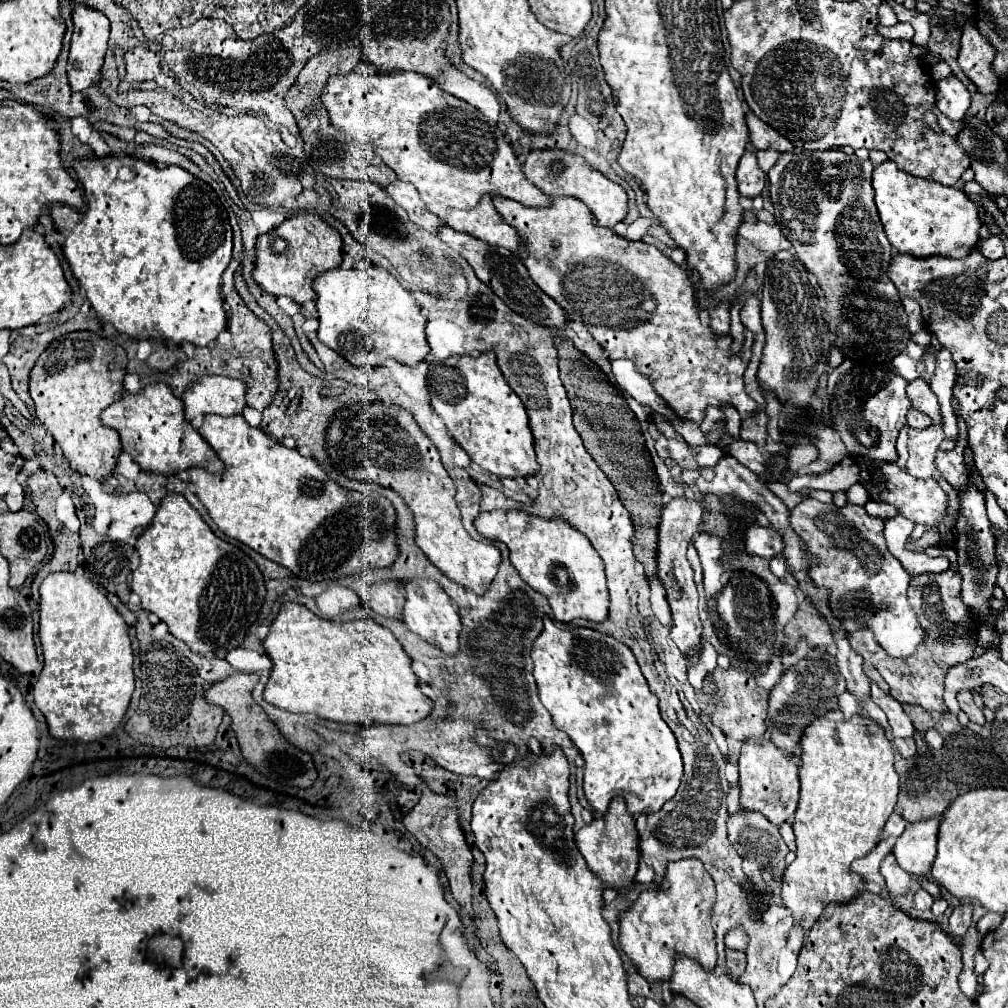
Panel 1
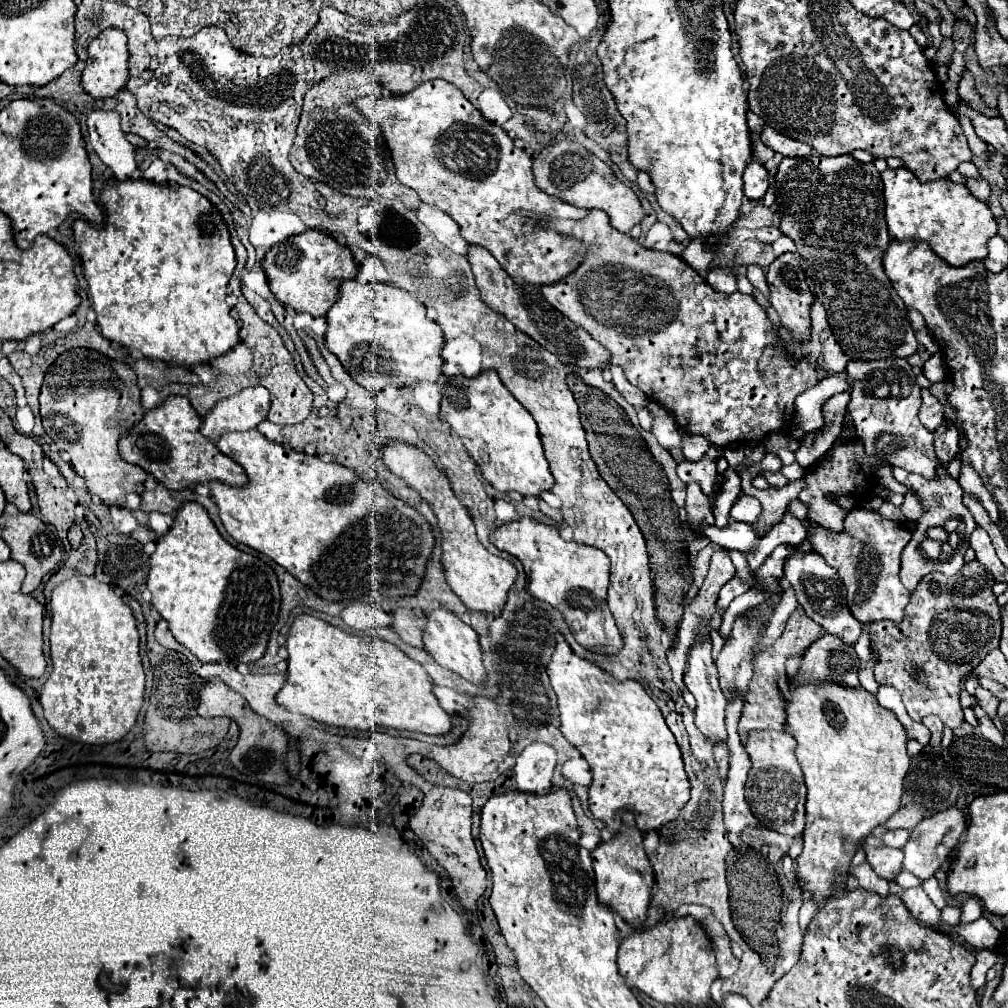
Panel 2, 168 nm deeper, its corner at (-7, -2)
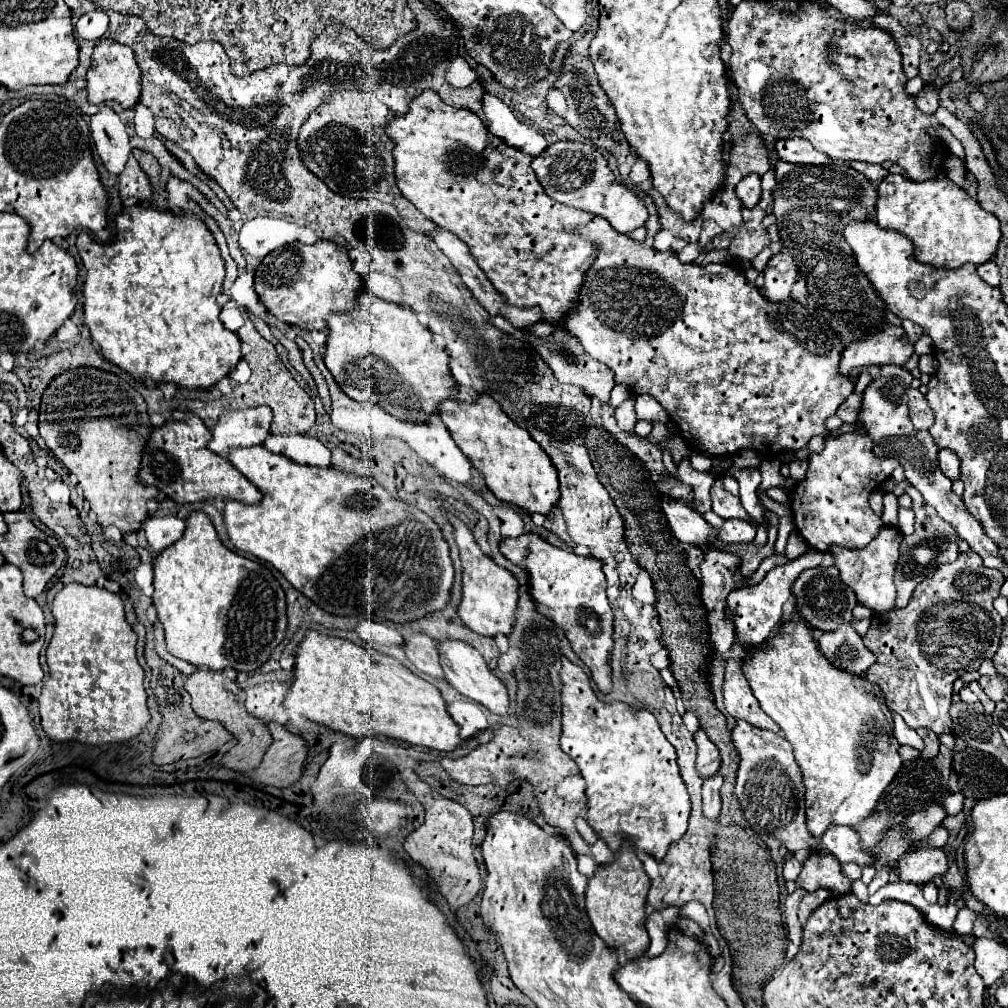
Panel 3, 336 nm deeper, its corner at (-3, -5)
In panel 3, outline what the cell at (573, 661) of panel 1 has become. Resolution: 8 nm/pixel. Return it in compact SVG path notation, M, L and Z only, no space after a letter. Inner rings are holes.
M565 657L561 681L561 749L577 763L587 783L587 823L611 851L617 853L625 839L639 839L643 851L661 861L669 845L677 843L687 831L687 815L691 811L675 749L667 743L653 713L633 711L625 703L601 703L583 669Z

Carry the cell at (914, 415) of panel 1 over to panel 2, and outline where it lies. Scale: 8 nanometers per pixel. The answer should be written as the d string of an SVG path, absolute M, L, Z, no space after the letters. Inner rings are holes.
M923 390L921 398L923 398L923 404L919 408L919 420L927 430L935 430L945 420L943 406L929 390Z

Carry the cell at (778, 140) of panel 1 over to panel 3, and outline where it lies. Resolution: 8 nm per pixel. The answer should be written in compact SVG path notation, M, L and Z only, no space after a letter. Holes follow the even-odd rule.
M781 139L775 141L775 149L781 161L797 165L827 165L831 159L819 153L807 139Z

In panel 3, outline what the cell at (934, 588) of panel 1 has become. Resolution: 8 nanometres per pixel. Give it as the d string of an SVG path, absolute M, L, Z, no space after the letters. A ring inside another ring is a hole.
M967 551L959 553L953 563L937 565L937 569L915 587L905 609L893 609L885 615L873 615L863 643L877 657L877 661L865 675L871 683L877 683L881 687L889 711L901 715L909 727L925 727L937 735L953 731L949 707L955 679L969 671L977 671L981 661L991 659L999 647L1003 619L993 609L993 601L999 597L1003 583L1005 579L1003 575L999 575L999 571L987 569L977 553Z

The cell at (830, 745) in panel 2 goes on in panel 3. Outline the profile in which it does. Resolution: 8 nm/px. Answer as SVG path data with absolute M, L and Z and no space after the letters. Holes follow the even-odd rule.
M793 611L791 619L783 619L779 631L767 643L749 649L741 671L761 709L779 725L783 737L793 747L795 761L803 775L807 827L811 835L823 835L831 823L851 827L869 817L903 763L897 753L901 745L893 735L891 713L877 691L879 685L831 665L831 661L819 651L813 629L805 623L799 611Z

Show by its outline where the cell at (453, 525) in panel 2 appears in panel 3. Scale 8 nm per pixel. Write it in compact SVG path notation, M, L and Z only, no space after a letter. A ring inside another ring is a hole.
M447 513L447 519L451 519L451 525L455 529L455 539L461 551L461 563L463 563L463 601L459 605L459 617L461 621L483 637L495 637L497 633L509 635L515 625L515 609L519 599L519 583L511 571L505 567L499 567L489 555L481 553L479 545L473 539L473 533L469 527Z

